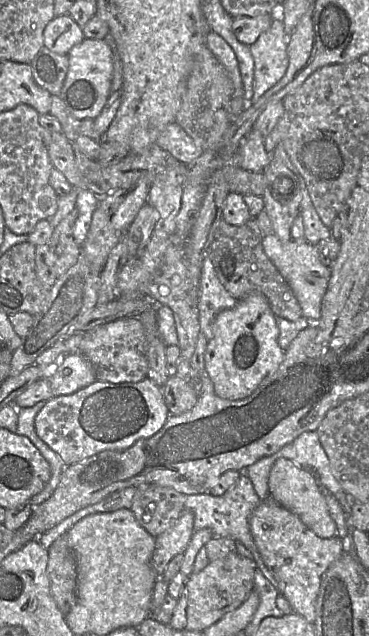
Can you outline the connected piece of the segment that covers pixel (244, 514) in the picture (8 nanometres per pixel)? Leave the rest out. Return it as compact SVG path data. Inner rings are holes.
M242 468L239 472L241 474L239 479L224 494L220 496L209 493L185 494L184 506L194 513L194 531L208 528L215 537L229 538L242 543L252 553L253 560L262 574L277 587L276 578L264 564L250 531L249 519L261 499L255 492L251 479L246 476L246 468Z

